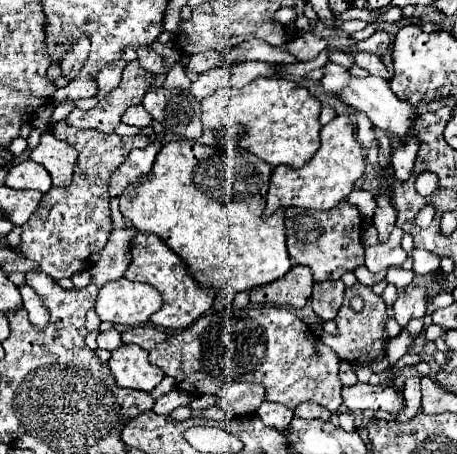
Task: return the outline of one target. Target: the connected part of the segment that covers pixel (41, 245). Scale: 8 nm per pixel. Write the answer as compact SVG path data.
M65 119L53 125L53 135L69 143L79 153L73 183L69 187L51 189L43 195L39 209L23 225L21 251L27 259L37 261L49 277L59 281L63 277L71 277L77 271L87 271L89 267L93 267L93 263L97 263L111 233L109 179L127 159L131 149L143 149L151 141L147 135L141 133L135 137L119 137L115 133L101 135L99 131L77 129L67 125Z

